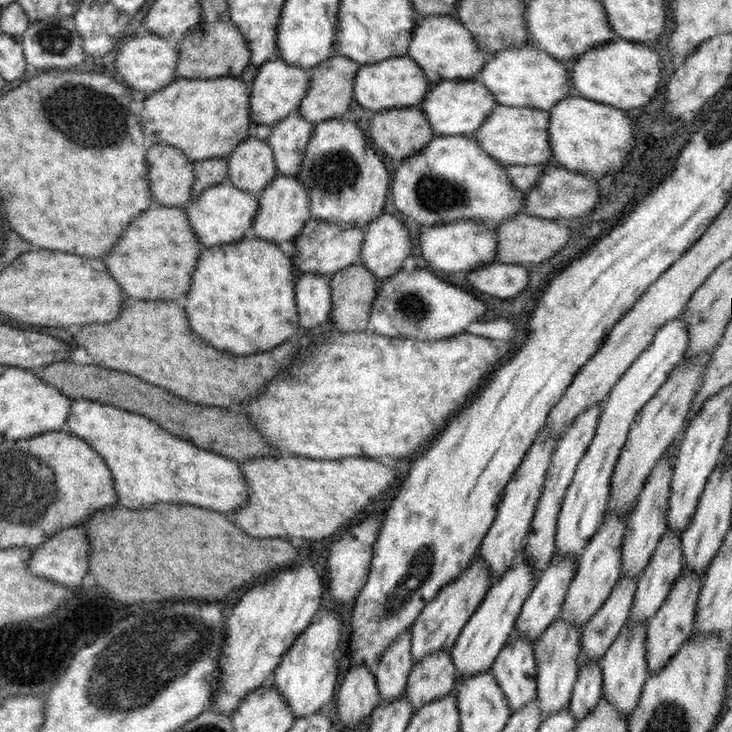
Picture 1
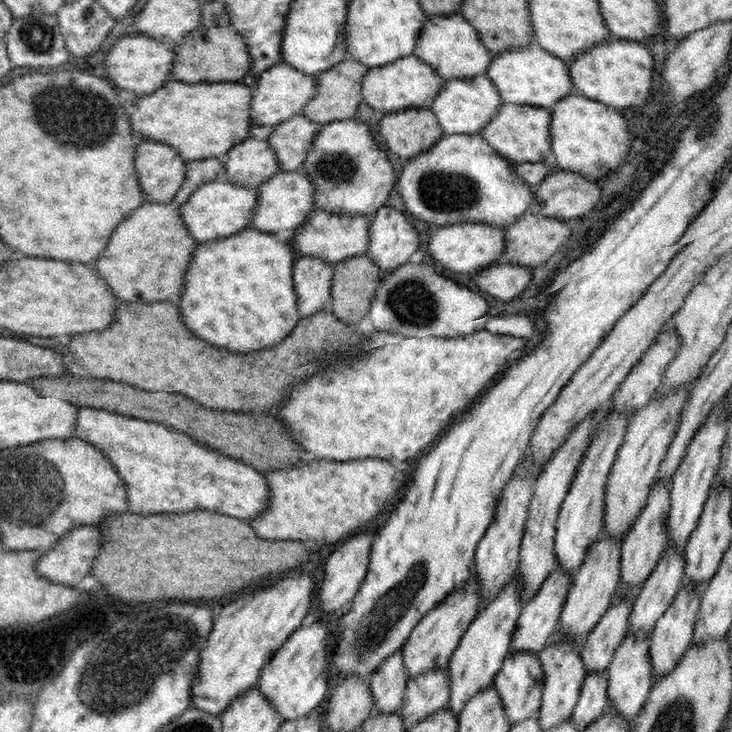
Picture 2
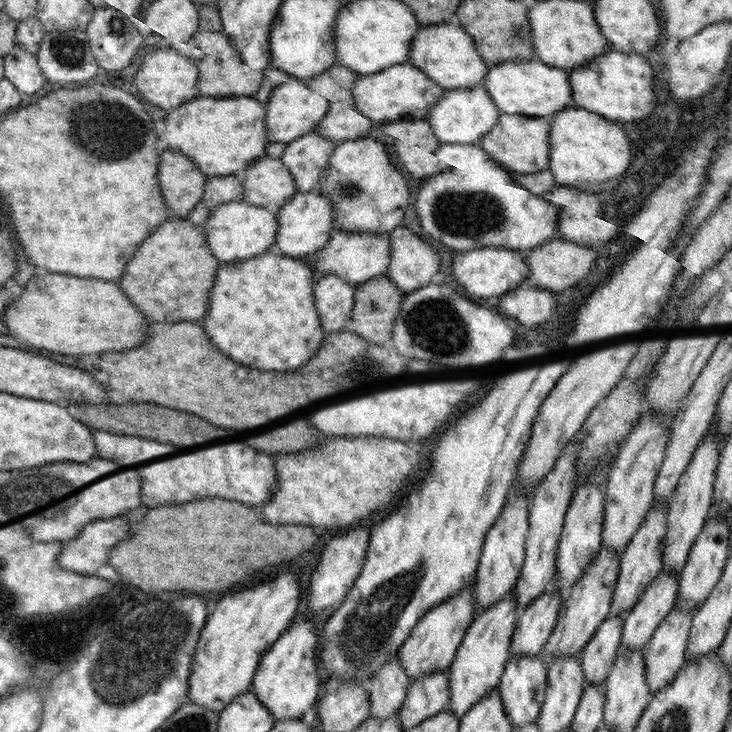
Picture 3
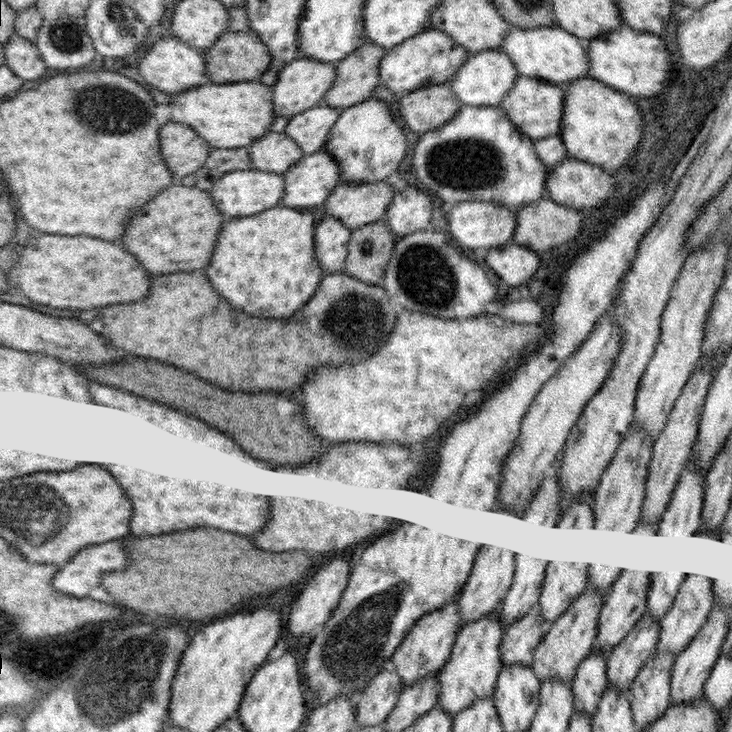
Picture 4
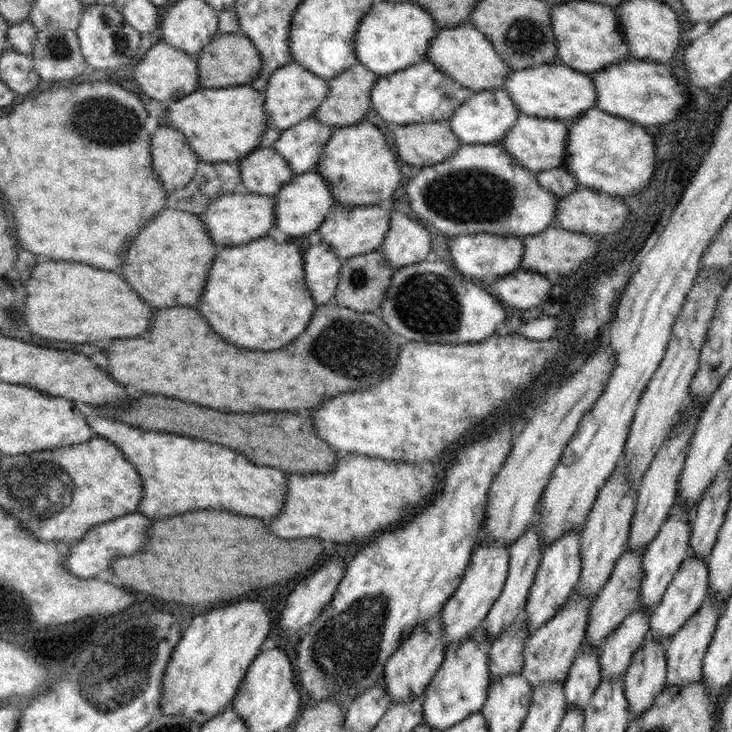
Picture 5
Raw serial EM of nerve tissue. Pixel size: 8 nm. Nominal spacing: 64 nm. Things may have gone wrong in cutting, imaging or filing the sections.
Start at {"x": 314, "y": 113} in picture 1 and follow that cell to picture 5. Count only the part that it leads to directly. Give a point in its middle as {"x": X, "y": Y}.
{"x": 349, "y": 99}

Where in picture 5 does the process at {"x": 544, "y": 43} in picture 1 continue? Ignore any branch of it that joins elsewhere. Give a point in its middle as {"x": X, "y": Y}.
{"x": 589, "y": 38}

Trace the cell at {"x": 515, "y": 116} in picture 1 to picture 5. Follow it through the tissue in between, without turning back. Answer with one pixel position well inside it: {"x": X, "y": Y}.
{"x": 538, "y": 144}

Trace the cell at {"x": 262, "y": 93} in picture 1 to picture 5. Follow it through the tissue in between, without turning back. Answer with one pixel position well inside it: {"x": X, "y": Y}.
{"x": 293, "y": 94}

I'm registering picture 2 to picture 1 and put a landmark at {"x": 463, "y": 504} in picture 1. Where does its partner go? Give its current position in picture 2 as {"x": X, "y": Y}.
{"x": 461, "y": 506}

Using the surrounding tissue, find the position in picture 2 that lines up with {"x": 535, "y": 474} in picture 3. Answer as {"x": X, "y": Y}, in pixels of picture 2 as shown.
{"x": 525, "y": 484}

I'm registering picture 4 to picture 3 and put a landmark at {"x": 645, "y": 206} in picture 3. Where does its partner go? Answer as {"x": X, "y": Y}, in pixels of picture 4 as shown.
{"x": 646, "y": 179}

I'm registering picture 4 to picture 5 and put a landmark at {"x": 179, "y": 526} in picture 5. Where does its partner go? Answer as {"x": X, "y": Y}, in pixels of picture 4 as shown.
{"x": 173, "y": 546}

